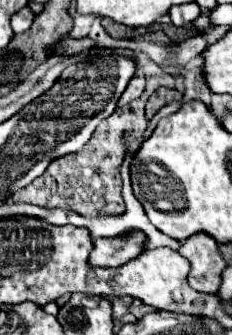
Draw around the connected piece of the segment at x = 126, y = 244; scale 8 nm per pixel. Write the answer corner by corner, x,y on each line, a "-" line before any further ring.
142,233
134,237
116,237
116,239
94,239
92,251
88,257
90,267
118,267
126,265
130,259
142,253

